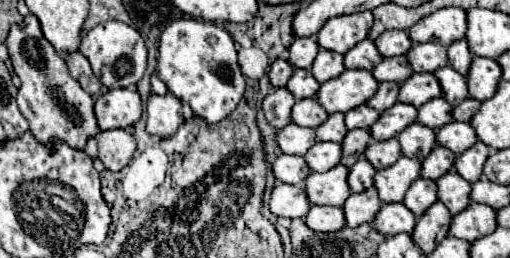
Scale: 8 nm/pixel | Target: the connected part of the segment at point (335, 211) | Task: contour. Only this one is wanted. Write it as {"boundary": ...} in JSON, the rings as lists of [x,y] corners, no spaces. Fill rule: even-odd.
{"boundary":[[[312,205],[306,215],[306,225],[312,231],[320,231],[320,233],[340,231],[344,227],[344,211],[340,207]]]}

